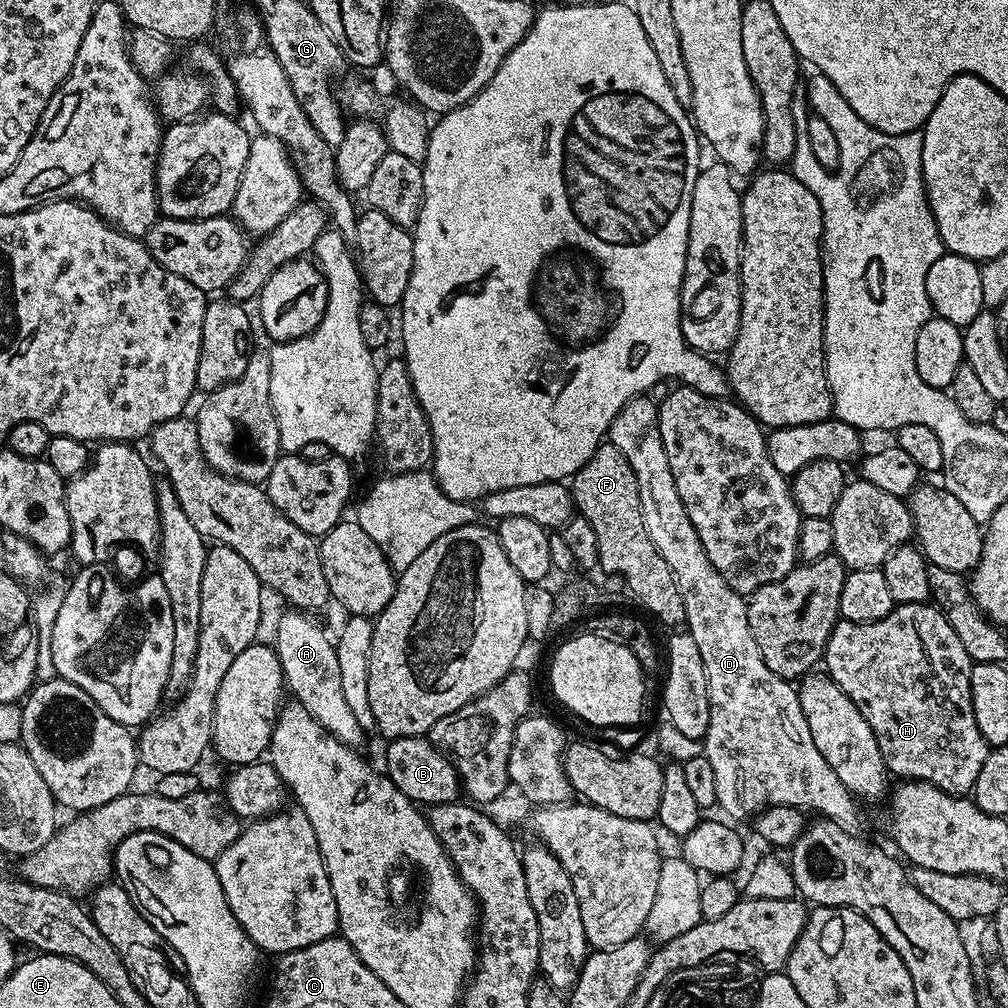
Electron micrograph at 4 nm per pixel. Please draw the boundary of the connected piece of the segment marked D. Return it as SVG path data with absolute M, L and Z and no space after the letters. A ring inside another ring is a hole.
M643 395L626 402L626 406L618 410L614 422L609 426L607 439L618 450L622 450L626 462L630 462L630 469L637 479L638 496L641 499L642 517L646 522L647 533L677 580L678 590L681 591L682 600L685 602L686 631L694 638L698 654L702 654L710 702L710 726L706 726L702 755L710 758L710 766L714 770L719 811L724 811L723 815L729 821L737 822L736 820L744 820L747 816L755 817L766 808L785 804L808 814L816 812L812 814L830 819L850 834L860 836L861 805L857 797L853 796L846 786L842 786L842 782L838 782L838 774L830 770L830 762L826 762L818 746L814 746L814 738L810 738L810 726L806 726L806 714L802 714L799 691L789 681L774 674L770 666L766 666L758 650L758 642L754 642L754 634L750 634L745 597L738 595L726 582L726 578L722 578L722 574L714 570L710 558L706 556L706 550L702 550L698 530L694 530L690 514L686 514L686 506L682 506L682 498L678 498L674 474L670 474L666 446L662 446L657 401L648 399L652 398Z

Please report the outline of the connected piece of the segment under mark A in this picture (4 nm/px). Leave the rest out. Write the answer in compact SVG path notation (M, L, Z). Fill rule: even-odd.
M288 610L276 624L274 647L282 662L287 691L296 695L293 696L295 703L302 705L327 732L334 734L346 746L359 749L366 730L358 726L358 718L354 718L343 694L333 637L328 637L312 619L311 615L303 611Z

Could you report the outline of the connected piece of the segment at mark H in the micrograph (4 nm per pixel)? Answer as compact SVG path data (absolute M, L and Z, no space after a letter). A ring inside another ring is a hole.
M928 602L898 604L886 618L869 624L837 620L822 661L827 675L858 706L862 718L870 722L870 730L878 738L878 750L882 750L884 764L893 777L921 780L946 794L962 797L971 793L978 770L982 770L982 762L986 762L990 751L978 722L974 722L970 694L973 663L943 611Z

